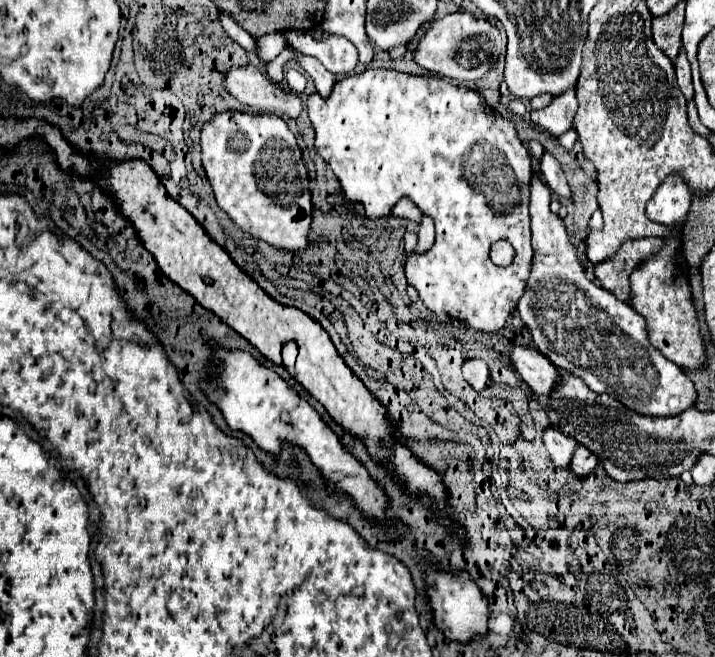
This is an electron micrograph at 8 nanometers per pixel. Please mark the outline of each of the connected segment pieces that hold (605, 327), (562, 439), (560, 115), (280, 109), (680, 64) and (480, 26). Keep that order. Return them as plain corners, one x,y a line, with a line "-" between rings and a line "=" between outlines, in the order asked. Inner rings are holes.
533,176
529,214
531,214
531,246
535,250
535,256
525,292
517,304
517,312
525,328
531,332
533,346
543,356
553,360
553,364
559,370
567,370
573,372
575,376
581,376
581,380
585,380
585,384
589,384
593,392
599,394
607,392
611,396
617,396
633,412
641,412
643,416
677,416
685,412
697,400
697,392
687,372
677,364
669,362
665,356
661,356
661,352
657,352
649,344
645,332
645,320
641,320
641,316
631,312
631,308
625,302
617,300
611,292
597,286
593,280
585,276
585,270
581,266
573,242
569,240
563,220
557,214
551,214
549,210
549,200
551,200
549,188
543,182
539,182
537,176
=
547,428
543,432
543,444
553,460
555,466
559,468
567,468
569,460
577,448
577,442
571,436
565,436
561,430
557,428
=
569,88
563,94
555,96
549,106
541,110
531,110
531,122
535,122
537,126
541,126
543,130
547,130
551,136
557,138
559,134
571,128
575,112
577,112
577,96
575,88
=
233,66
227,70
223,88
241,104
269,113
284,113
296,119
301,111
301,100
290,91
273,84
255,66
=
681,48
677,58
675,58
675,76
677,76
677,84
681,94
685,96
685,100
693,98
693,84
691,84
691,70
689,70
689,60
685,56
685,50
=
453,12
441,20
433,20
425,34
421,36
413,60
427,72
439,74
443,78
453,80
479,80
489,72
489,68
497,62
505,52
505,40
501,32
487,20
475,20
469,12

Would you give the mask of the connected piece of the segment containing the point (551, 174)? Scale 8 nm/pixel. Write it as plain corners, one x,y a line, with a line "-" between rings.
545,152
543,154
543,160
541,160
541,170
543,170
543,178
545,178
545,184
555,192
559,194
563,200
569,200
573,194
571,194
571,188
567,184
567,178
559,166
559,162
549,154

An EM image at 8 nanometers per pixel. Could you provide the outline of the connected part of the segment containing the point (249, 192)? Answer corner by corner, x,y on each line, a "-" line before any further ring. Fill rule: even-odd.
219,112
203,124
199,146
217,204
241,230
281,250
307,248
311,228
309,176
301,162
301,150
293,148
297,138
279,116
-
275,188
285,188
285,196

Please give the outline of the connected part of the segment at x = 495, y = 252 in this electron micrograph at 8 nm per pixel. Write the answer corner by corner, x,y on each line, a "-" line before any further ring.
506,240
497,241
491,246
490,258
494,264
505,267
512,263
514,249

